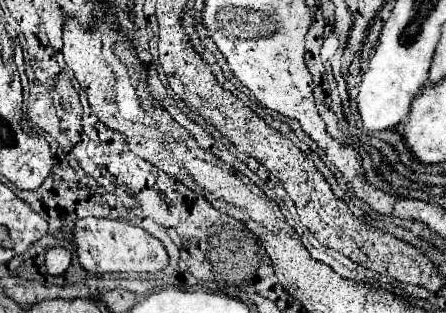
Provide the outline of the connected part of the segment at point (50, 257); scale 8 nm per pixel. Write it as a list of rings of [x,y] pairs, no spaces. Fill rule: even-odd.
[[[53,247],[47,251],[45,255],[45,267],[49,275],[63,275],[65,269],[69,267],[71,261],[71,253],[65,247]]]

